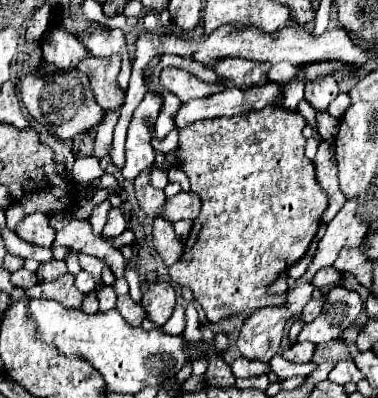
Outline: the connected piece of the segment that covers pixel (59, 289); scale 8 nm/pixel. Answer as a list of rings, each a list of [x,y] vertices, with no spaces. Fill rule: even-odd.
[[[66,274],[58,282],[38,284],[36,288],[26,290],[26,294],[30,298],[52,298],[52,300],[58,300],[60,304],[66,304],[68,308],[80,308],[82,300],[84,300],[84,294],[74,288],[74,276],[70,276],[70,274]]]

